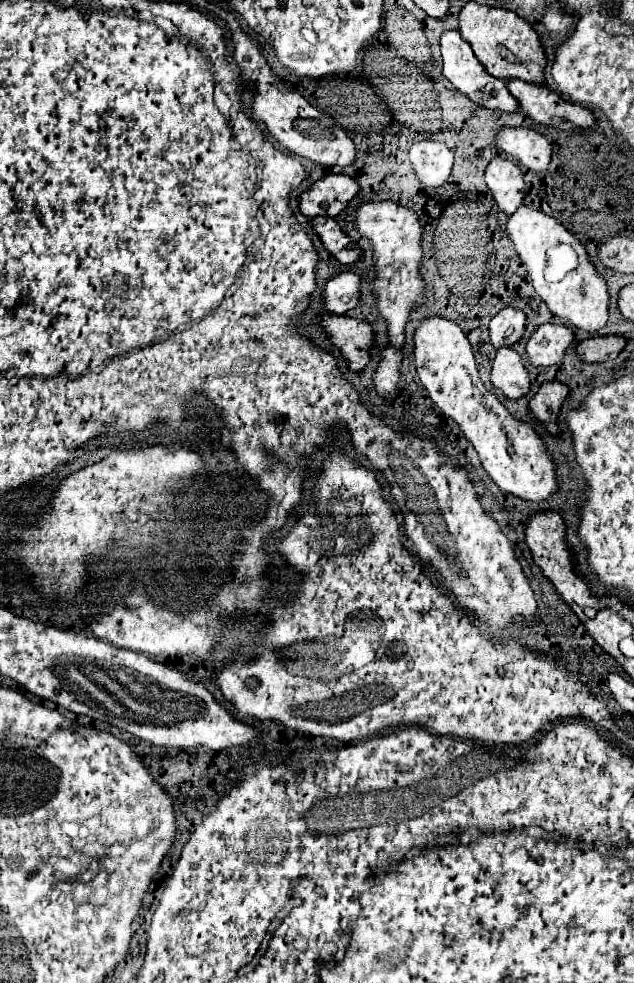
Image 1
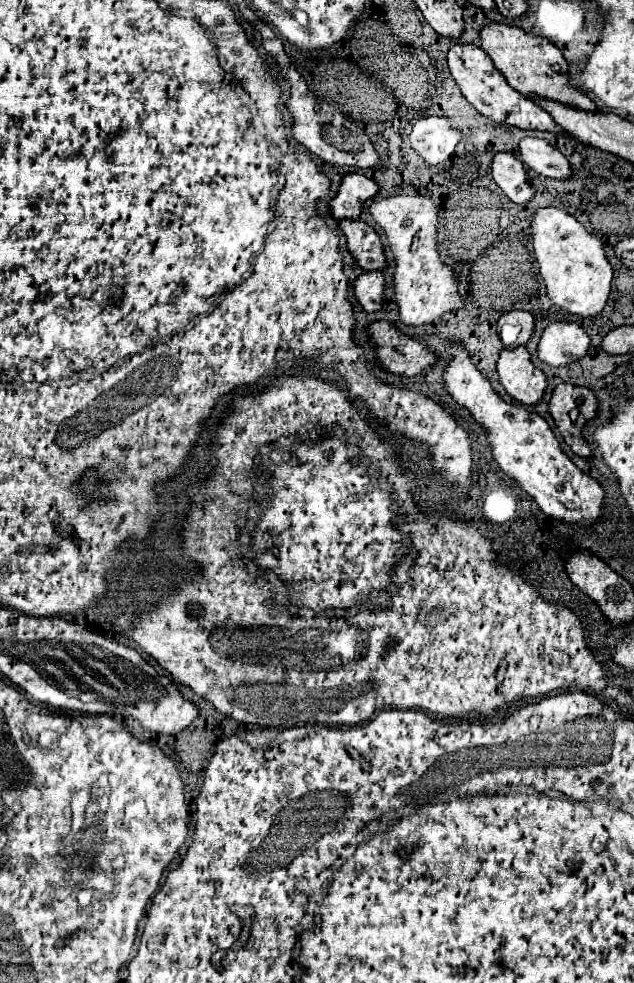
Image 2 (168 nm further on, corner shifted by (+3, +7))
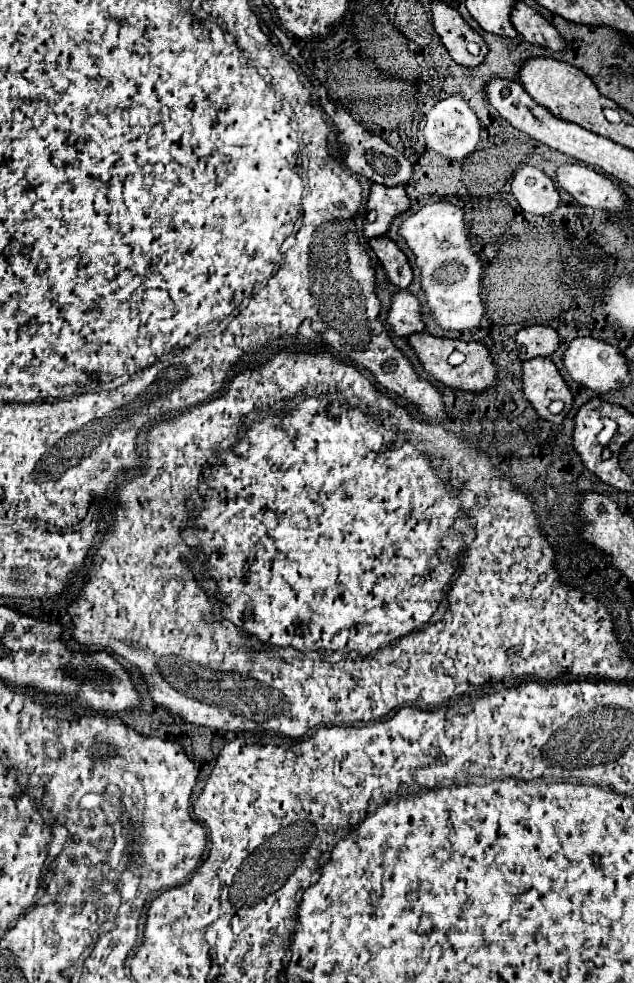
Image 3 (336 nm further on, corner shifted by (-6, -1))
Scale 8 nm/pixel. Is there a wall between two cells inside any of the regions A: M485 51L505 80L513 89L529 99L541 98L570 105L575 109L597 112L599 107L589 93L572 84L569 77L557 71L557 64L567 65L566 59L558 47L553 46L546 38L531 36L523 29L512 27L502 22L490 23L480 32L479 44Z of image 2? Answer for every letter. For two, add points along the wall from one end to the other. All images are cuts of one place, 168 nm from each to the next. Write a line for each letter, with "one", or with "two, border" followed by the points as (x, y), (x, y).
A: one

